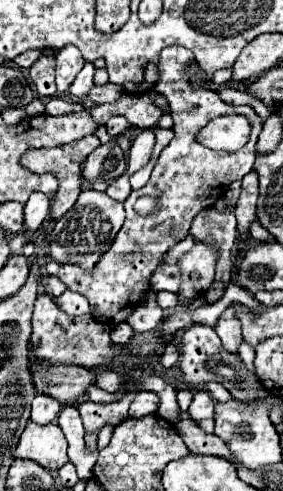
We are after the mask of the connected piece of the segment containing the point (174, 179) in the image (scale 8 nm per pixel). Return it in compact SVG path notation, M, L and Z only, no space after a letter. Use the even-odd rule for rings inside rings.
M172 45L160 53L160 65L158 65L160 79L154 85L154 89L158 93L162 93L170 103L170 115L174 119L174 133L176 133L174 139L168 143L168 147L162 149L148 185L144 185L138 191L132 191L130 197L124 201L126 223L120 229L120 233L116 235L116 241L112 243L108 253L104 253L104 259L100 259L96 263L96 269L84 273L84 269L80 269L78 265L62 265L56 273L56 277L66 285L66 289L76 291L90 301L92 315L100 323L108 325L110 329L124 323L128 313L136 305L140 305L142 299L146 297L146 293L150 291L148 277L152 275L152 269L156 269L164 261L164 255L180 241L180 237L176 237L176 227L182 227L184 231L188 231L192 225L192 219L200 213L200 209L212 207L226 193L228 185L232 181L242 179L246 173L250 173L252 165L254 165L254 157L256 157L254 151L256 151L258 135L262 131L262 119L248 105L234 107L234 105L224 103L210 89L192 87L182 77L184 63L180 63L182 61L180 51L186 51L186 49ZM222 115L244 115L250 121L252 133L250 133L248 143L240 151L234 151L234 153L232 151L212 151L196 141L196 133L204 125L208 125L212 119L222 117ZM148 193L158 197L160 207L154 215L140 217L132 209L132 205L140 195L148 195Z

